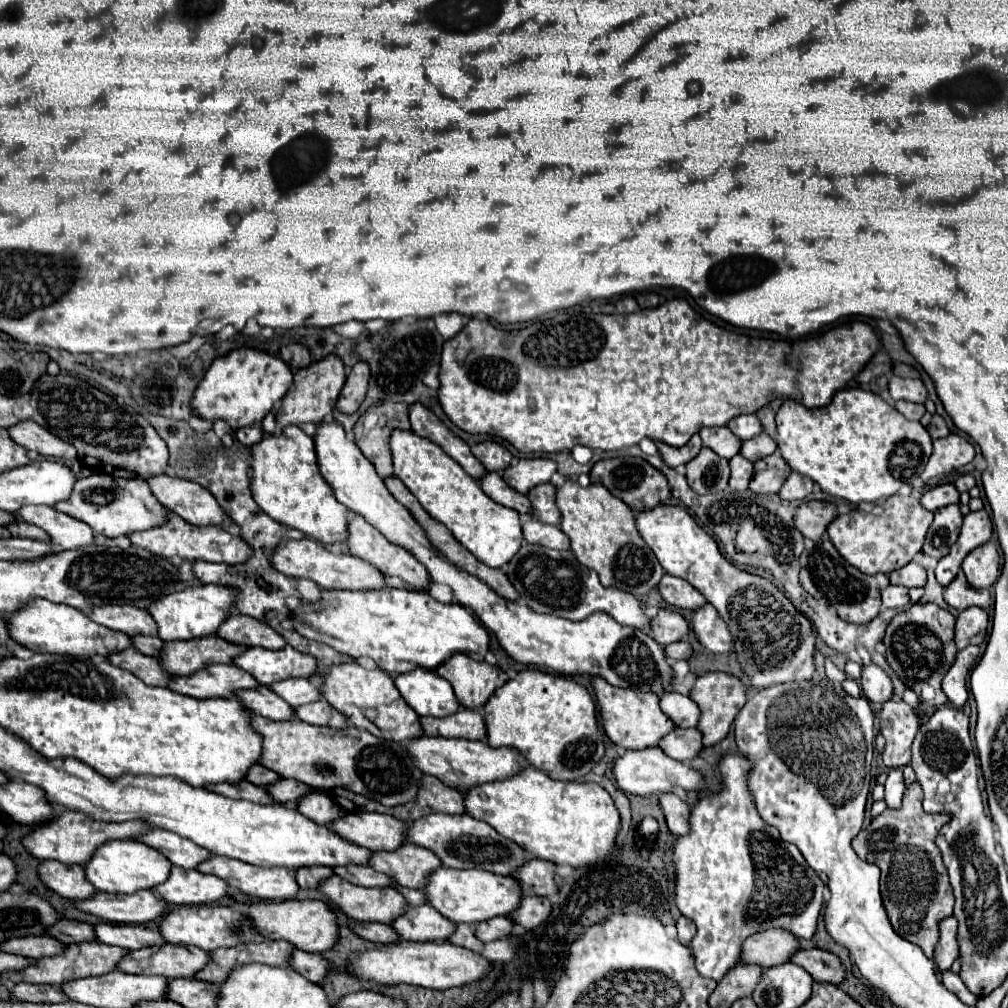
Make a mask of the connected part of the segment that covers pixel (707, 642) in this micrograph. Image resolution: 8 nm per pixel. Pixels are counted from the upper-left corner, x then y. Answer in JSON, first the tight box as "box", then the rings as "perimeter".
{"box":[692,603,734,653],"perimeter":[[[704,603],[694,611],[692,631],[694,637],[712,653],[728,653],[734,649],[726,625],[722,625],[722,619],[718,617],[716,609],[710,603]]]}

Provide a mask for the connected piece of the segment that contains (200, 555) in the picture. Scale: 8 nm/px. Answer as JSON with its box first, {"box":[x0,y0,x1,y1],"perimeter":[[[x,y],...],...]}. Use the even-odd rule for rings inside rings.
{"box":[126,513,250,565],"perimeter":[[[166,513],[166,523],[160,527],[152,527],[148,531],[140,531],[140,533],[128,533],[126,535],[134,545],[148,549],[154,555],[172,559],[172,557],[182,557],[188,561],[196,561],[196,559],[204,559],[204,561],[212,561],[212,563],[228,563],[228,565],[236,565],[238,561],[246,561],[246,557],[250,557],[250,549],[246,549],[246,545],[242,545],[242,539],[236,535],[230,535],[228,531],[220,529],[220,527],[198,527],[192,525],[188,521],[184,521],[182,517],[178,517],[176,513]]]}

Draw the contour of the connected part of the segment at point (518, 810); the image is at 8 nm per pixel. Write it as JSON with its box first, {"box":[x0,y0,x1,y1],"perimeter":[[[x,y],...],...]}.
{"box":[464,765,620,867],"perimeter":[[[526,765],[514,777],[470,787],[464,793],[464,807],[468,815],[486,821],[532,857],[570,867],[592,865],[610,857],[614,853],[614,837],[620,829],[620,815],[614,801],[600,785],[550,781],[546,773],[532,765]]]}

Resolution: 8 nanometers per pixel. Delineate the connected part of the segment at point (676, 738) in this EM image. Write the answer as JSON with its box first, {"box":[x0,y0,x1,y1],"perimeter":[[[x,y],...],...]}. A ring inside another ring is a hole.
{"box":[658,727,702,763],"perimeter":[[[674,727],[666,737],[660,739],[658,747],[672,759],[682,761],[682,763],[690,763],[698,751],[702,749],[702,739],[698,729],[682,729],[682,727]]]}

